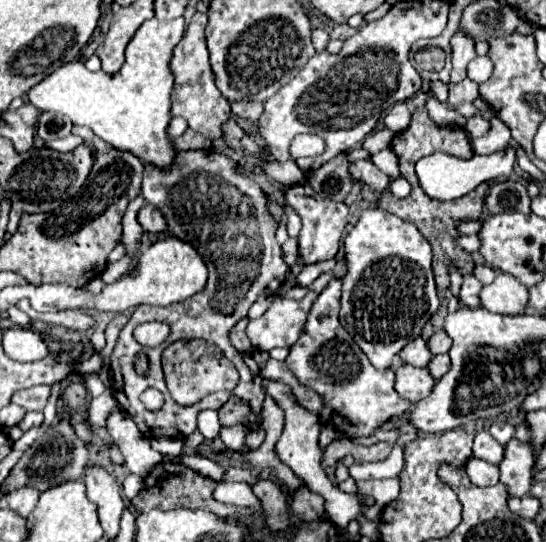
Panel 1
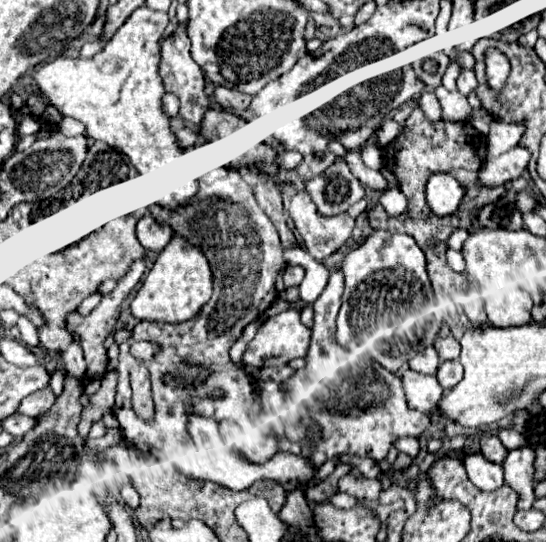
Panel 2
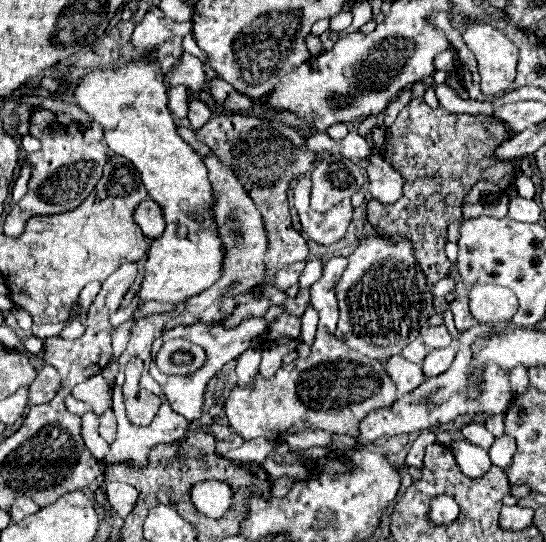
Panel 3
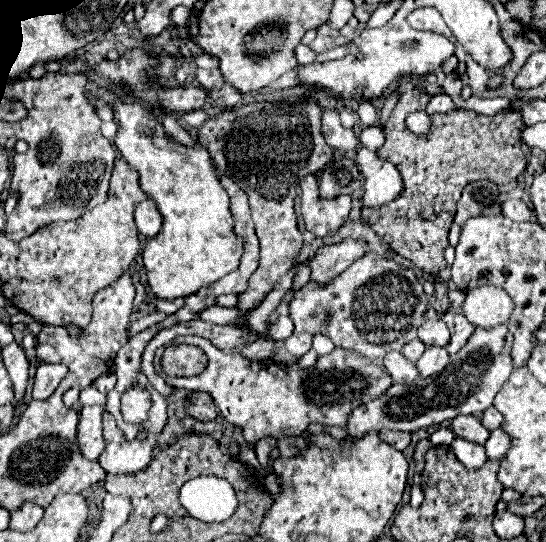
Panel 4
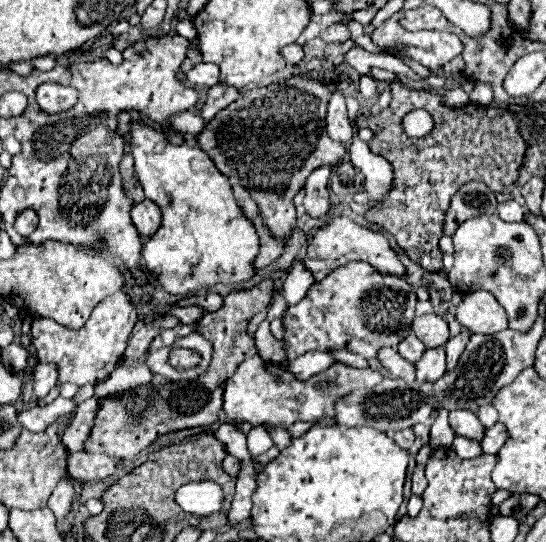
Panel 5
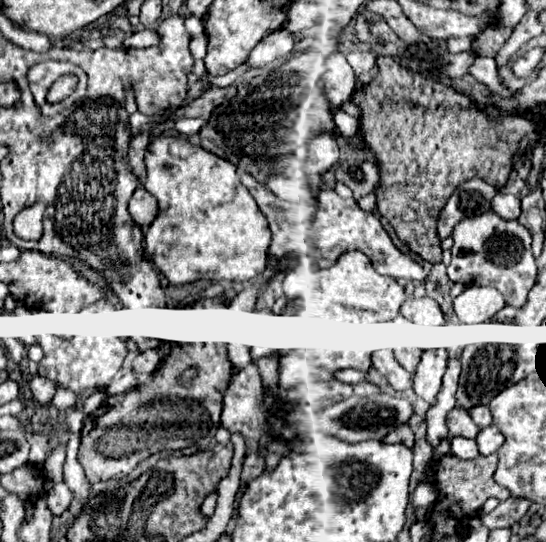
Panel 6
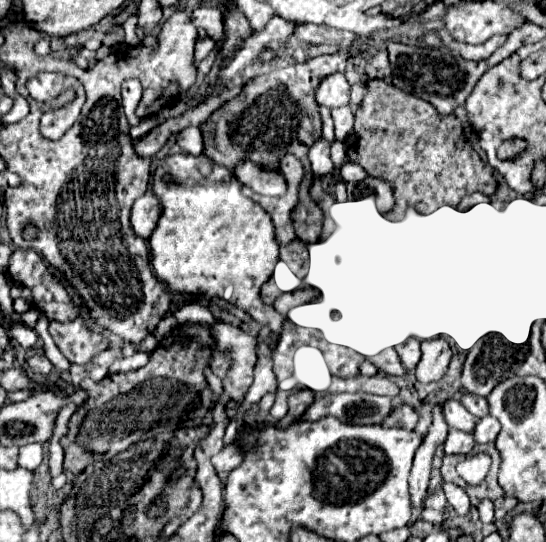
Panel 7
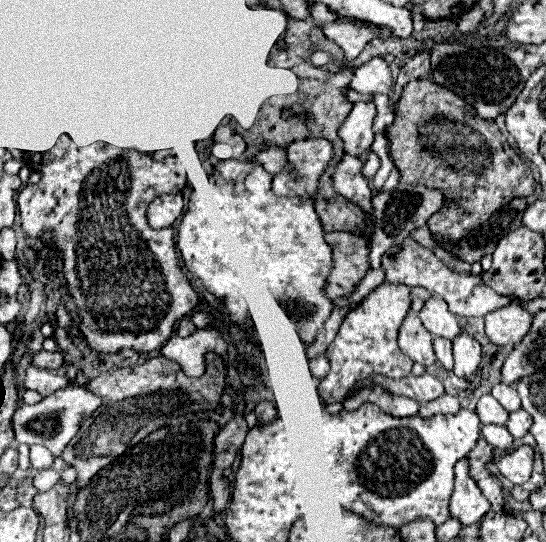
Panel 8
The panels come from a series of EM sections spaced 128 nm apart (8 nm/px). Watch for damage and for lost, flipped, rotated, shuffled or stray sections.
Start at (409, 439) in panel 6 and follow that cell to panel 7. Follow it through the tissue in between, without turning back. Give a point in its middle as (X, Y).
(403, 415)

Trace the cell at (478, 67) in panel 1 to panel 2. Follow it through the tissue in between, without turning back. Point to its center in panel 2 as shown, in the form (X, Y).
(467, 82)

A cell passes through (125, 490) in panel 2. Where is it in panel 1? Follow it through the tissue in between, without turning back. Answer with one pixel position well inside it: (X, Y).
(133, 484)

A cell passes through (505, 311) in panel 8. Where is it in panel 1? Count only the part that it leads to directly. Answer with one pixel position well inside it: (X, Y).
(505, 295)

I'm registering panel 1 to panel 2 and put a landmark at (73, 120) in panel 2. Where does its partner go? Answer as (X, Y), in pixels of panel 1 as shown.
(84, 130)

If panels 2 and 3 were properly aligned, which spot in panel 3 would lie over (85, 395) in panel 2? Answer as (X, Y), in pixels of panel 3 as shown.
(85, 384)

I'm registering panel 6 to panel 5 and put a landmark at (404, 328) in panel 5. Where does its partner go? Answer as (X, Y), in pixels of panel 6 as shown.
(404, 313)

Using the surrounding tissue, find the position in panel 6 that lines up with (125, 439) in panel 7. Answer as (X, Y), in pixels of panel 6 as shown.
(125, 460)

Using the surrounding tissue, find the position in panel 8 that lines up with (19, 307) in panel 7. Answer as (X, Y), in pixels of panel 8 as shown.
(30, 307)

